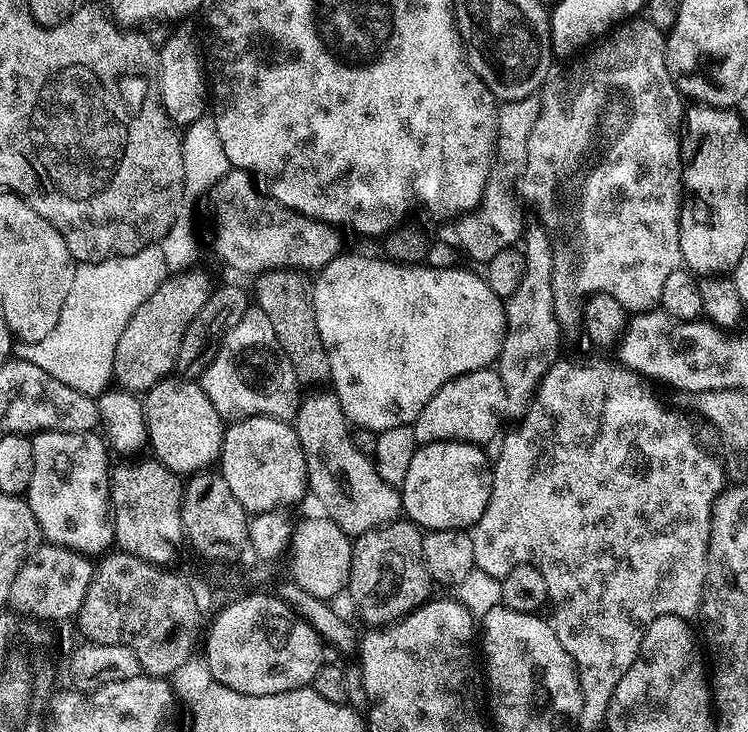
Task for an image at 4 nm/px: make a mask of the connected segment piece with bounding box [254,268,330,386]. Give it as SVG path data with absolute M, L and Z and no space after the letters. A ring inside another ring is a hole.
M275 268L269 272L261 272L255 277L255 307L261 308L274 325L274 334L286 350L286 358L290 358L290 366L294 366L294 374L301 385L316 386L319 380L327 381L330 377L330 358L326 354L326 346L322 346L322 338L318 334L318 326L314 318L313 277L307 271L294 268Z

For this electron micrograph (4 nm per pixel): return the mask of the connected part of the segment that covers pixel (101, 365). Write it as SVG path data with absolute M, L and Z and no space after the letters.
M153 246L122 258L110 258L106 262L77 263L74 282L70 285L70 294L66 294L66 303L62 306L58 326L50 335L42 338L42 342L21 343L18 348L19 359L38 366L38 370L44 370L58 382L82 394L93 398L99 396L113 383L114 350L118 350L118 338L122 338L122 330L126 330L138 306L142 306L142 302L146 302L146 298L150 298L150 294L154 294L154 290L158 290L158 286L162 286L162 282L167 280L169 275L166 257L160 246Z

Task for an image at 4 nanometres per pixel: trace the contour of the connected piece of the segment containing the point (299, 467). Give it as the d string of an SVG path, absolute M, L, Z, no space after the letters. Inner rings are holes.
M245 416L225 427L218 471L230 485L230 494L234 494L234 498L238 498L238 502L242 502L250 514L269 512L275 508L287 509L292 506L288 504L298 503L308 492L306 458L302 454L295 427L289 421L275 420L269 416Z

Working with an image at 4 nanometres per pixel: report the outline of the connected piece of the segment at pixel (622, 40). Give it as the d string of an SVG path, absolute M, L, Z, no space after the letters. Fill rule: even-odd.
M633 18L613 28L595 47L585 51L575 61L577 64L565 76L558 77L556 81L553 79L543 89L538 122L534 122L534 130L530 130L528 157L524 174L518 181L518 192L523 199L525 196L540 210L541 220L539 221L548 232L548 237L552 240L553 245L560 250L572 248L572 264L564 258L557 259L556 262L557 273L564 274L572 268L572 288L568 284L559 285L558 296L561 301L570 299L572 292L574 295L580 296L579 298L585 297L587 294L605 292L617 300L629 313L647 312L659 305L662 298L662 285L665 284L666 277L674 274L674 270L678 270L682 266L680 258L680 206L682 203L680 142L682 117L686 108L685 105L680 105L682 103L680 91L670 78L670 70L666 70L665 39L665 33L660 32L658 26L651 24L647 18Z

